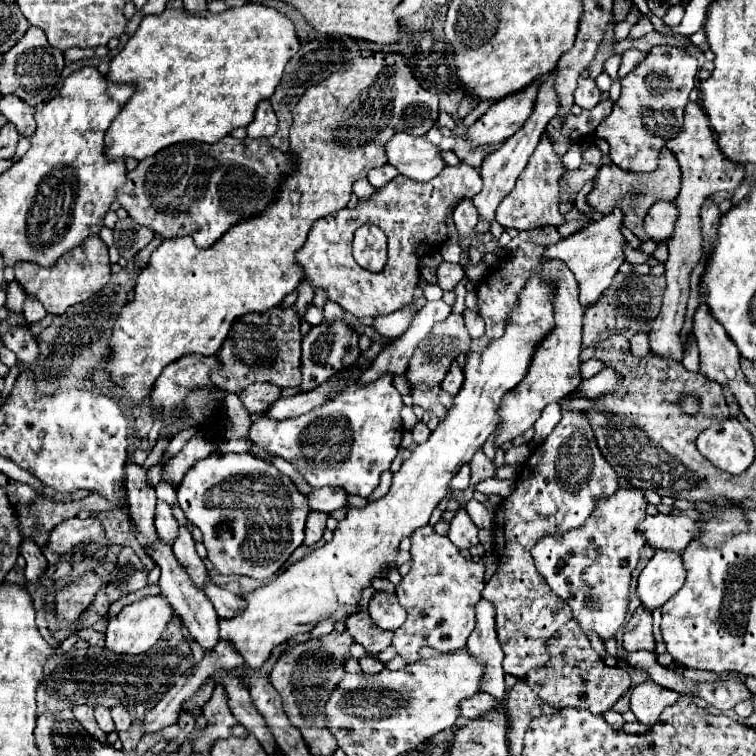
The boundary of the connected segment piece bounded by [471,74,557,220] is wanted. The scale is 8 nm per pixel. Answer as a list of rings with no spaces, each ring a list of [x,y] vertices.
[[[549,74],[545,78],[545,82],[541,84],[541,90],[539,90],[539,96],[537,96],[537,102],[535,102],[535,110],[531,114],[531,118],[525,122],[525,126],[515,132],[509,140],[505,140],[501,144],[499,150],[491,152],[485,156],[483,164],[481,164],[481,176],[483,176],[483,190],[471,198],[471,202],[475,204],[475,208],[479,210],[479,216],[483,216],[485,220],[493,220],[495,218],[495,210],[497,206],[501,204],[501,200],[513,190],[515,186],[515,180],[519,178],[521,170],[525,168],[529,156],[533,154],[541,134],[545,132],[545,126],[549,124],[549,120],[557,114],[557,94],[553,90],[553,80],[555,80],[555,74]]]

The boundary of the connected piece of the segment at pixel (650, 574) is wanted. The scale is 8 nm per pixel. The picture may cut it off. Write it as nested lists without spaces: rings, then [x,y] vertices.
[[[655,552],[639,574],[637,592],[645,608],[663,606],[685,584],[685,564],[677,552]]]

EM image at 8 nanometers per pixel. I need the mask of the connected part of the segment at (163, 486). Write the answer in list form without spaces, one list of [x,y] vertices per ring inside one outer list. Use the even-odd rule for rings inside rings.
[[[161,480],[155,490],[157,490],[157,498],[159,498],[159,500],[167,502],[169,506],[173,506],[173,502],[175,502],[175,488],[173,488],[169,482],[163,482],[163,480]]]

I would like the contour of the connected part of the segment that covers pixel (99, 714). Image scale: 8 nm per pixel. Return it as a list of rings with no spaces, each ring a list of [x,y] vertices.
[[[95,706],[95,720],[97,724],[101,726],[101,730],[105,734],[113,732],[115,730],[115,724],[113,724],[113,718],[111,718],[111,710],[105,708],[105,706]]]

